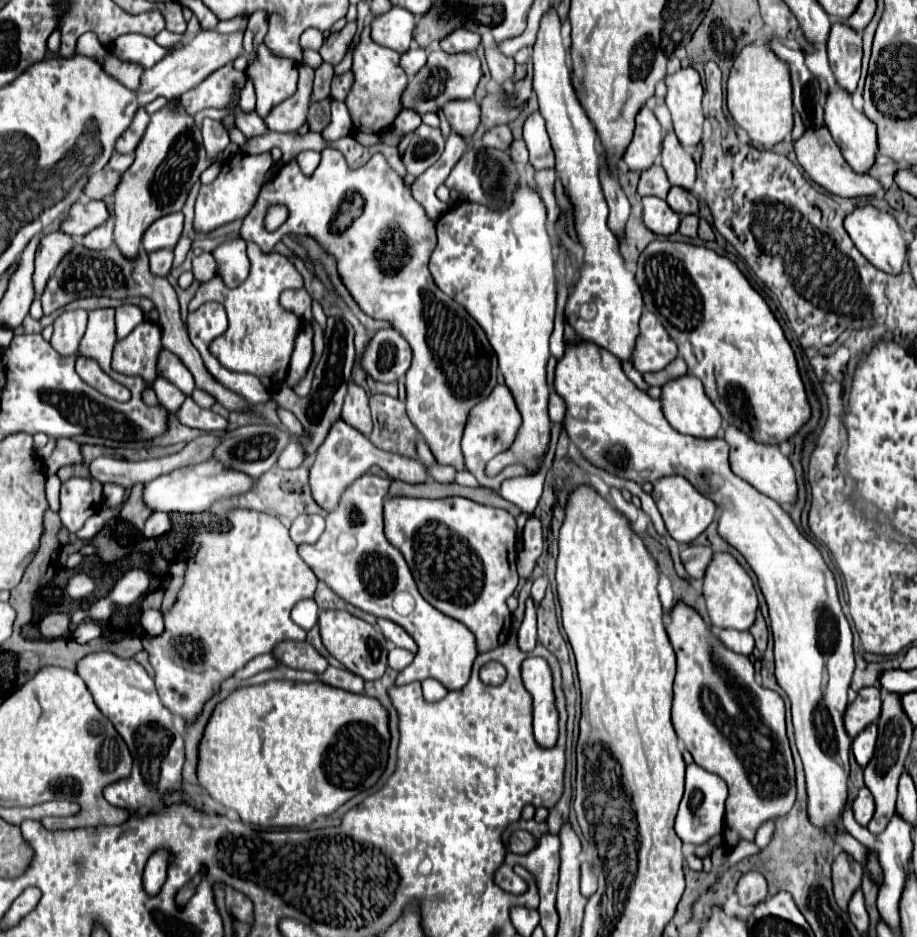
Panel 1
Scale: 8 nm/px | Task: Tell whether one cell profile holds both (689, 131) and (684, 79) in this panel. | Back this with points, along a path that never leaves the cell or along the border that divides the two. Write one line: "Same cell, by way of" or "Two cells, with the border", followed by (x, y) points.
Same cell, by way of (685, 105)

